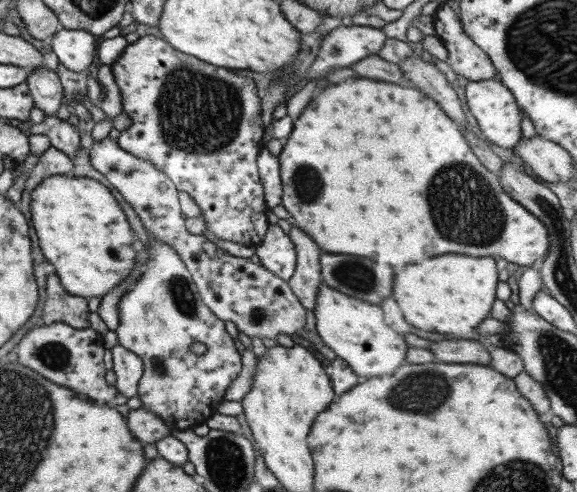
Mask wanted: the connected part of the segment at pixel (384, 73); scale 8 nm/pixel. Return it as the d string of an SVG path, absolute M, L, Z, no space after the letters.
M378 54L367 56L367 58L359 60L359 62L355 62L355 64L351 66L351 69L361 77L383 80L383 82L391 82L407 88L416 88L415 83L409 80L409 77L403 75L403 71L401 71L399 65L383 60Z

